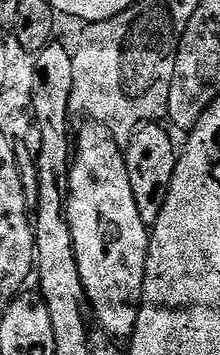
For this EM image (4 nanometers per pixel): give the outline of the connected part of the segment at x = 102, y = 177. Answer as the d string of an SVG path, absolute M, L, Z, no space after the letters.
M85 123L78 133L76 130L75 152L69 167L69 200L65 203L65 214L69 217L79 279L85 288L88 308L92 316L93 313L97 316L96 324L114 339L132 337L143 295L150 230L143 223L143 219L139 219L139 207L135 207L135 195L131 195L131 179L127 179L127 163L122 146L113 140L103 125Z

